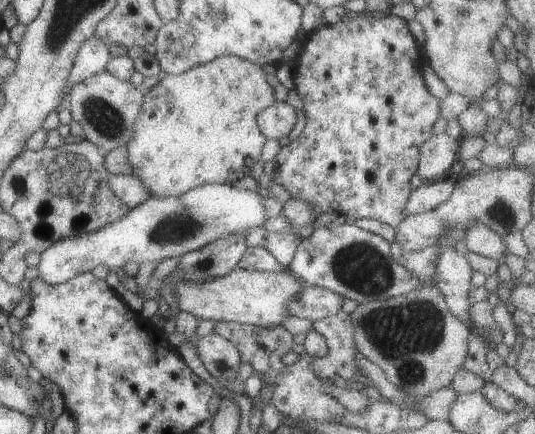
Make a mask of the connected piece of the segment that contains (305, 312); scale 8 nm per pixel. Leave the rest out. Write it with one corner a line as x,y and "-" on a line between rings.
308,287
295,294
287,304
290,316
306,318
316,323
326,317
338,314
341,310
343,297
322,287

